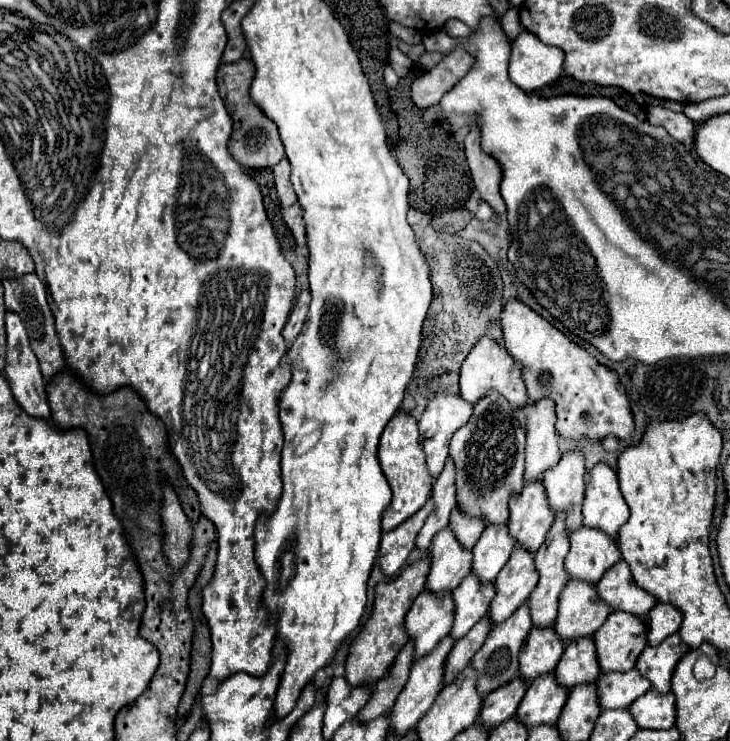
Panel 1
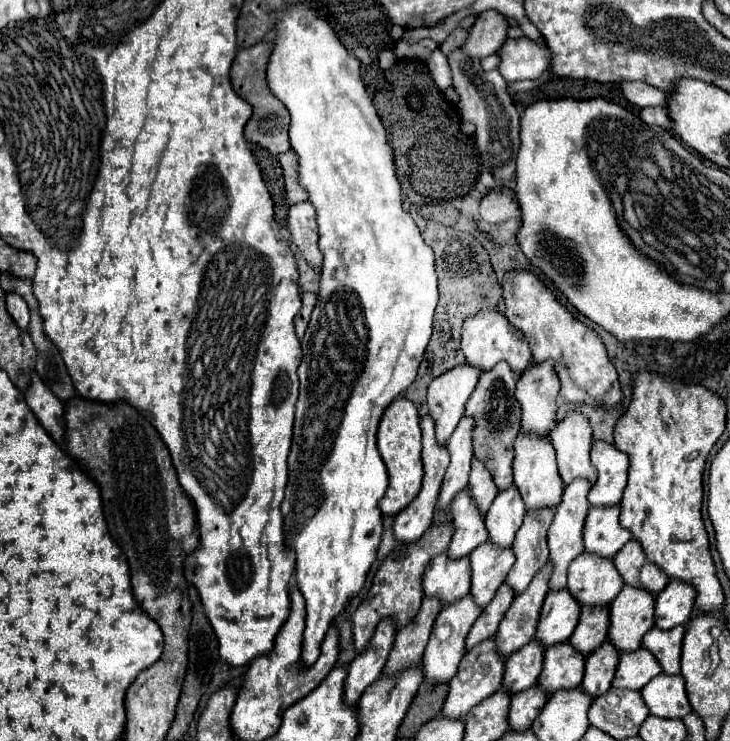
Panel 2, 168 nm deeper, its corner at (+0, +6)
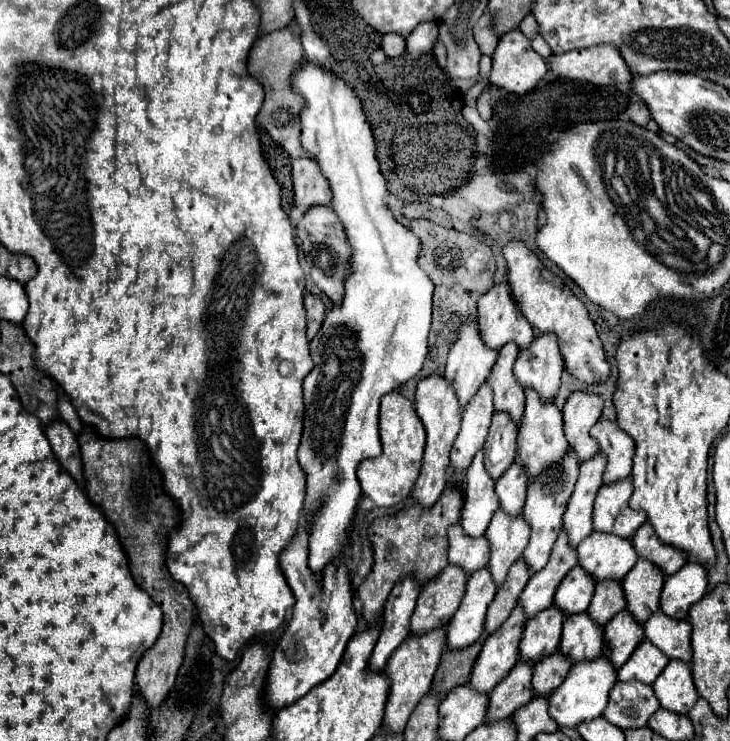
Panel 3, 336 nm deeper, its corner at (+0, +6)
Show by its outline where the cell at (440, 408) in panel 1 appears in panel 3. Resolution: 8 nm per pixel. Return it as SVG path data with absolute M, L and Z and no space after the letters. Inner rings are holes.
M467 322L449 352L447 366L443 372L459 398L461 410L465 410L473 394L477 394L481 384L487 380L495 360L497 352L481 342L477 324Z

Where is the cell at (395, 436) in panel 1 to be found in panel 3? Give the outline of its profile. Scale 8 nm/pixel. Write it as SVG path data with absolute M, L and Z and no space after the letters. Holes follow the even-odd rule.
M395 390L381 398L379 428L383 454L379 458L361 462L361 466L357 468L357 478L361 482L361 488L365 490L365 496L369 496L375 506L395 506L397 502L409 496L411 488L415 486L415 480L419 478L423 464L425 428L413 404Z

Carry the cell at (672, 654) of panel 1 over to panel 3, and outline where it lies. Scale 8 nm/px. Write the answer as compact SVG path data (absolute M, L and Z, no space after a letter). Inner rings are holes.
M661 610L659 614L653 614L645 624L645 638L663 650L663 654L671 660L681 660L681 662L691 662L691 626L687 620L673 620L669 616L665 616Z

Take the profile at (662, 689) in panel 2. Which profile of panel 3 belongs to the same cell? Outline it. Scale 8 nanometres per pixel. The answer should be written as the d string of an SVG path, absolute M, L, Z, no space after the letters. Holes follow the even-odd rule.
M671 660L665 666L665 670L653 682L653 690L661 708L671 710L675 714L689 714L689 710L699 698L689 664L677 660Z

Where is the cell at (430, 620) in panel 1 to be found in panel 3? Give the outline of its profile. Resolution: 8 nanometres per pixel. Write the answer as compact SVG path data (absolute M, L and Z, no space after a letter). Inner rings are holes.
M459 524L447 532L447 562L465 570L467 576L481 570L489 562L489 544L483 538L467 538Z

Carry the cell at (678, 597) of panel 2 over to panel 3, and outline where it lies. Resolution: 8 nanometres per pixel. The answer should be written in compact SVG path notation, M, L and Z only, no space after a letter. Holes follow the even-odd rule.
M687 562L677 574L669 576L661 592L661 610L675 620L685 620L689 608L707 592L707 570Z

